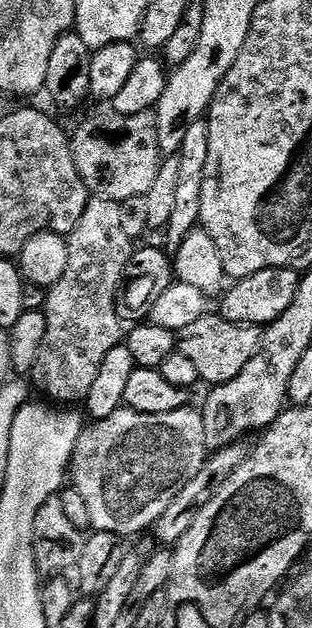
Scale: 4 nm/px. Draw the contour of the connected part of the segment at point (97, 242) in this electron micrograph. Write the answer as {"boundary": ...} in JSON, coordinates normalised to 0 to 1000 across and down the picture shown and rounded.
{"boundary":[[[327,312],[282,314],[279,330],[247,363],[228,368],[215,379],[215,393],[221,395],[221,427],[208,427],[208,439],[196,439],[196,446],[183,446],[183,452],[147,463],[144,548],[131,548],[131,567],[106,591],[106,600],[125,607],[128,618],[176,643],[253,643],[279,635],[285,618],[298,618],[311,591],[324,588],[324,573],[337,573],[337,561],[385,549],[401,538],[401,521],[394,522],[394,513],[381,508],[388,457],[407,422],[420,417],[426,382],[401,369],[388,350],[385,323]]]}

